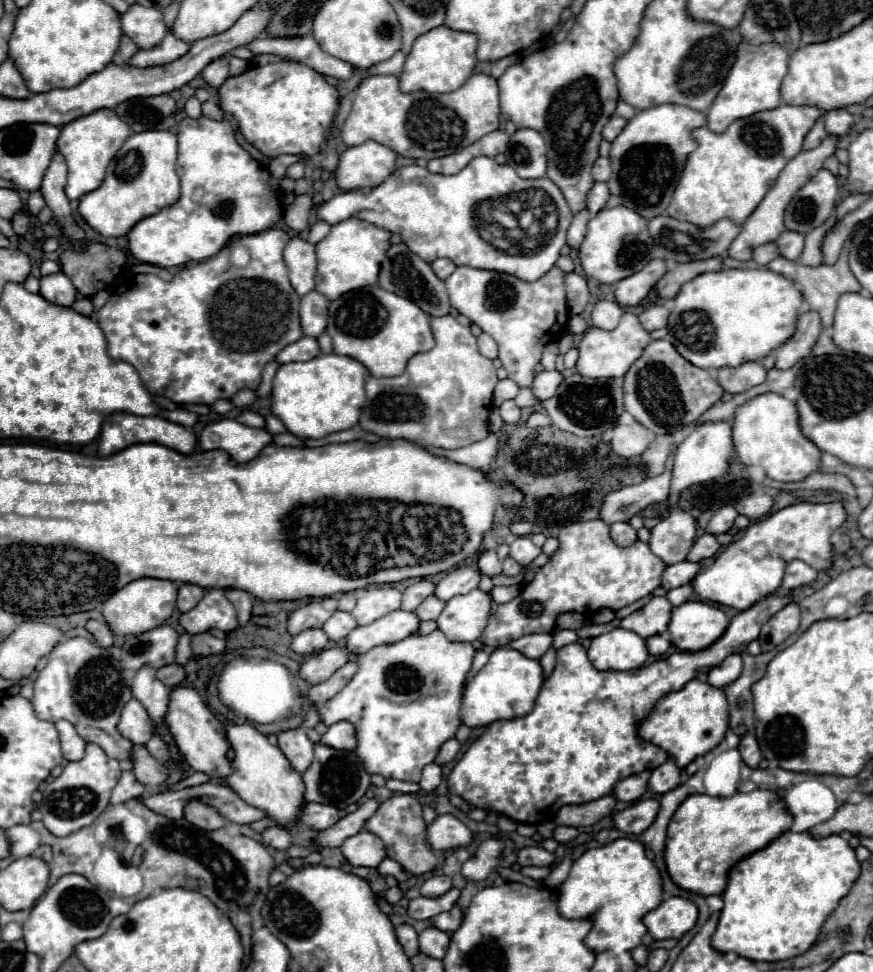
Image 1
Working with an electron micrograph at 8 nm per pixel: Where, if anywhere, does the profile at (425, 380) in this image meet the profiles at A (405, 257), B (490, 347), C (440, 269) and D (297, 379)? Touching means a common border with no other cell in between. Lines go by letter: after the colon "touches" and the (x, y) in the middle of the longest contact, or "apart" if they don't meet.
A: touches (440, 316)
B: touches (480, 352)
C: apart
D: touches (365, 400)

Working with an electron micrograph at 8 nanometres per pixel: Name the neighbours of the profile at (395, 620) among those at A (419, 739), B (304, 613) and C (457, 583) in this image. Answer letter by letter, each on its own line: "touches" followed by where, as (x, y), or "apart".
A: touches (384, 644)
B: apart
C: apart

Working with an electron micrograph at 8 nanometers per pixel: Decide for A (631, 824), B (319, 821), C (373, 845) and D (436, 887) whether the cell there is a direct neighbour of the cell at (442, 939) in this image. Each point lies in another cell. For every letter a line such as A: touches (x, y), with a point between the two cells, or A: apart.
A: apart
B: apart
C: apart
D: apart

